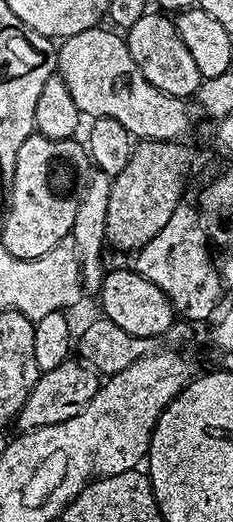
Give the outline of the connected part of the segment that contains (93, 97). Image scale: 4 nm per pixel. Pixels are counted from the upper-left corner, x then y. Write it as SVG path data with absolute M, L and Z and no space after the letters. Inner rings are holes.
M112 28L88 29L64 38L57 50L57 73L67 83L67 91L71 91L71 99L75 99L75 107L82 115L89 119L115 119L135 139L181 141L193 125L193 117L185 106L188 104L151 87L135 59L131 59L124 36Z

